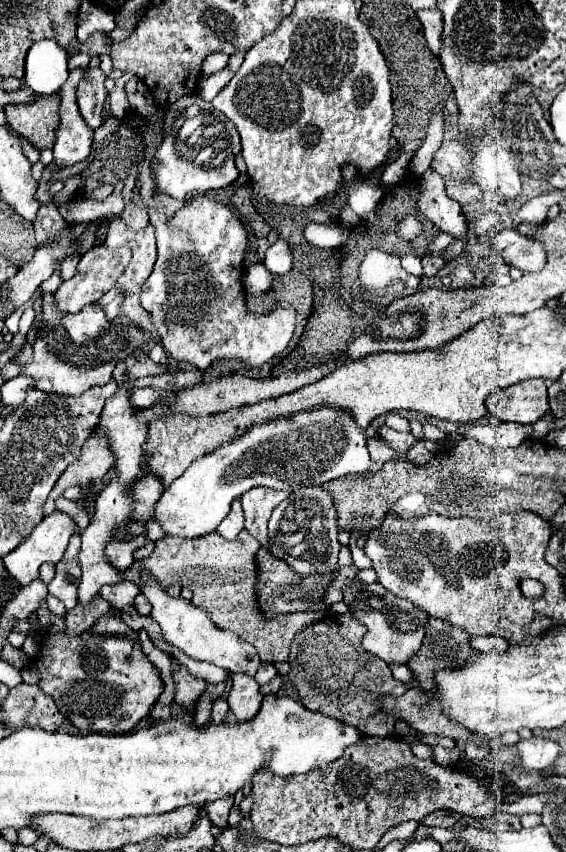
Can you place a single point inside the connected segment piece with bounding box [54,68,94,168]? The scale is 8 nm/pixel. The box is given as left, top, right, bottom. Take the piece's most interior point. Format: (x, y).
(73, 138)

